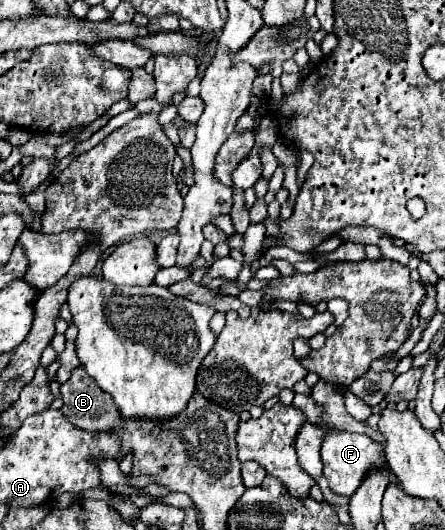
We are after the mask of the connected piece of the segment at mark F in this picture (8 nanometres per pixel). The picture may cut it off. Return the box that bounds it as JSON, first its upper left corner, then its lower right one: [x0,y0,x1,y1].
[321,432,385,496]

